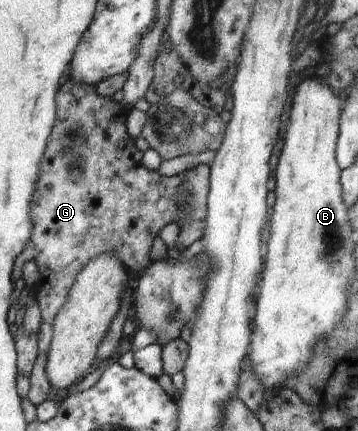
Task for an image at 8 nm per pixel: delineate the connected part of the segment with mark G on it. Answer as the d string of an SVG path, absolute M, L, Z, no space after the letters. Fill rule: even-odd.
M68 76L64 87L60 87L60 119L56 119L56 131L51 131L52 143L47 143L48 159L44 159L44 179L40 179L40 191L36 191L36 207L32 207L32 219L36 219L36 235L32 235L32 247L28 247L22 255L24 261L34 261L39 271L36 286L41 311L41 324L37 333L39 350L29 373L30 389L27 395L35 407L47 401L51 387L46 367L51 339L54 337L56 314L62 309L76 275L86 267L86 263L98 255L114 253L132 277L136 278L151 264L149 253L152 243L168 223L176 223L179 227L175 247L180 252L204 235L211 165L198 164L184 173L170 177L160 175L157 170L148 170L141 163L143 153L136 148L133 137L128 135L128 114L125 104L98 95L95 85L78 83ZM184 201L188 201L186 209L182 209Z

